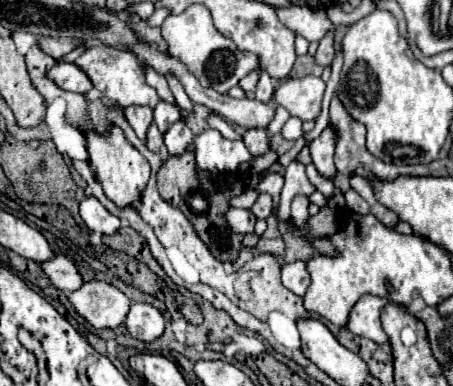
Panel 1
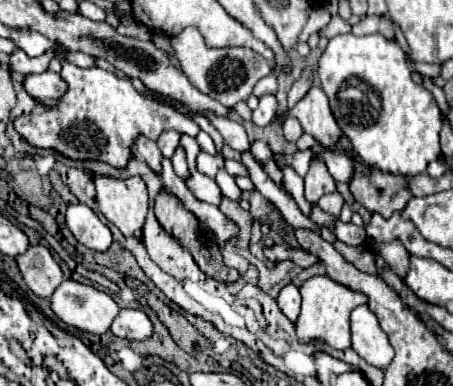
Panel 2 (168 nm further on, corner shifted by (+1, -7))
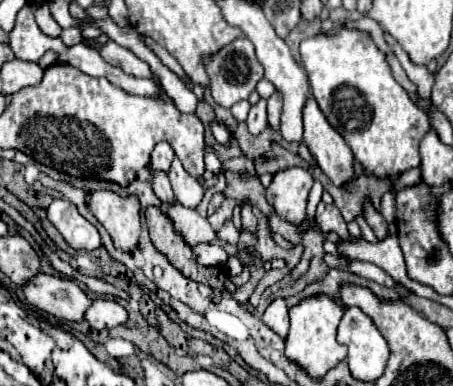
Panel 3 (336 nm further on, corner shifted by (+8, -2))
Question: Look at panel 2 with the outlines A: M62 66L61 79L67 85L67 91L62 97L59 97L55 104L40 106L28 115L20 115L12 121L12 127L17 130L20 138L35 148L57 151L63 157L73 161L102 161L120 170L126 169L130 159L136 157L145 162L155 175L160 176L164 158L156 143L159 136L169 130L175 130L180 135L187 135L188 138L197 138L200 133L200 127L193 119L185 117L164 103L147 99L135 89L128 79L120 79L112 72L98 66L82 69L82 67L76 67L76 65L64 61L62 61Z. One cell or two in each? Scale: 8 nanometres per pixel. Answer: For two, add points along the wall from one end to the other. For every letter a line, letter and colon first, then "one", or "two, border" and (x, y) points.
A: two, border (155, 142), (141, 135), (133, 145), (133, 154), (135, 156)

